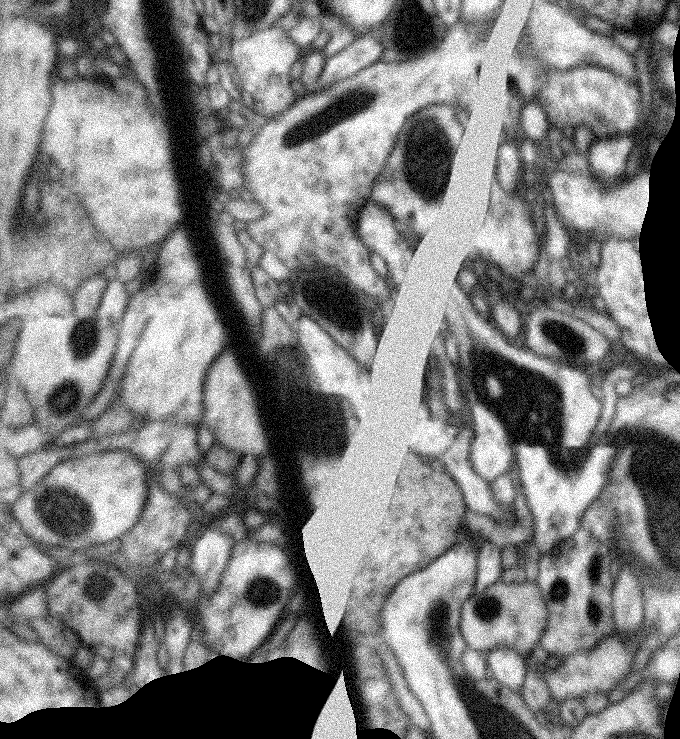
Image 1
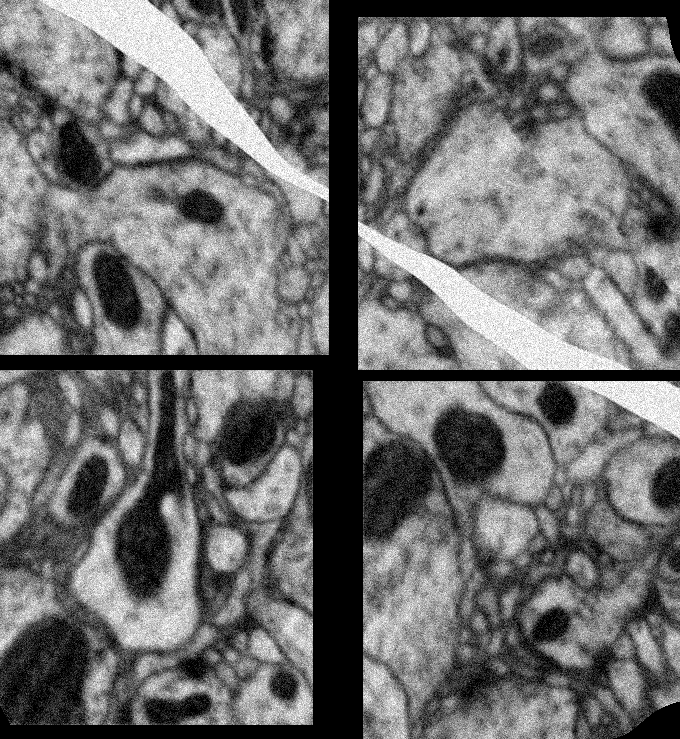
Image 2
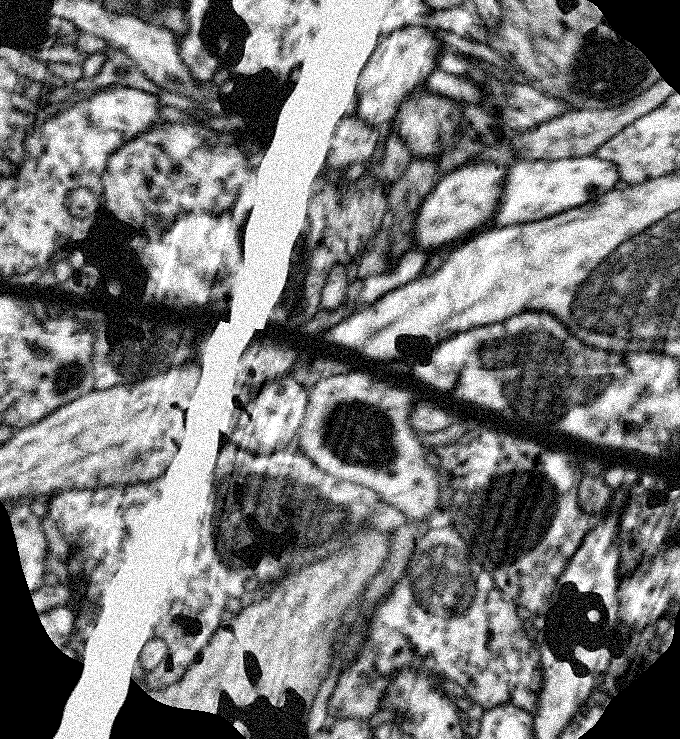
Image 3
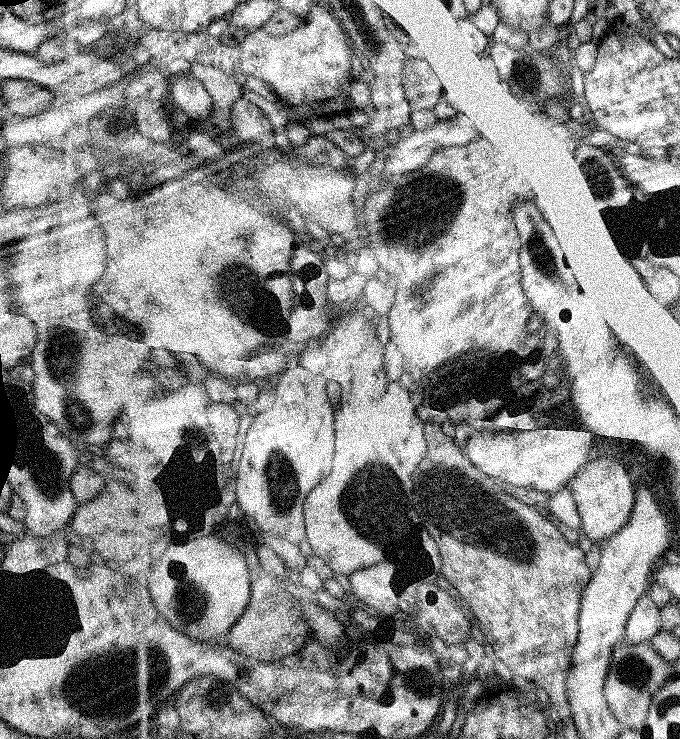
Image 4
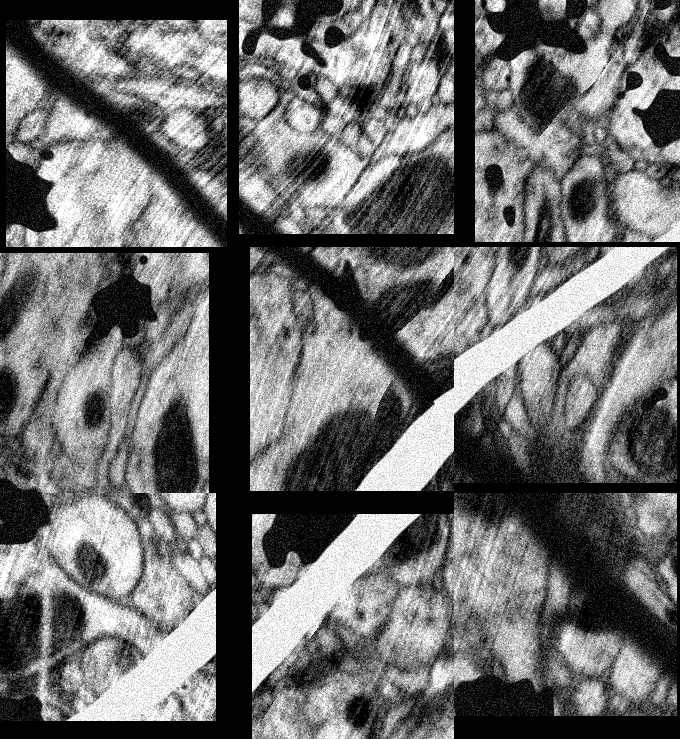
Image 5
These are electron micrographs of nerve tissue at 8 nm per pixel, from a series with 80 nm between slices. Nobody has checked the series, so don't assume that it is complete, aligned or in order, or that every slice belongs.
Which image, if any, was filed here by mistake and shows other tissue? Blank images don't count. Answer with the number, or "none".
3

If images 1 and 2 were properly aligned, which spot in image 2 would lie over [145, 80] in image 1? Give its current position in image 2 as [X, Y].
[457, 108]

